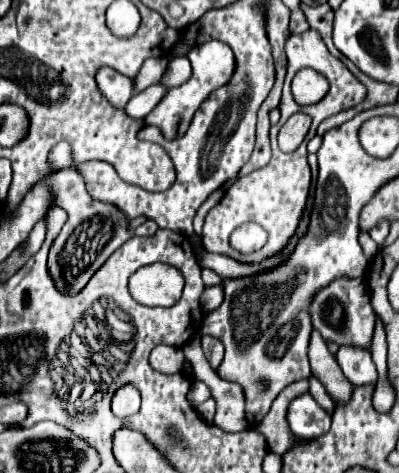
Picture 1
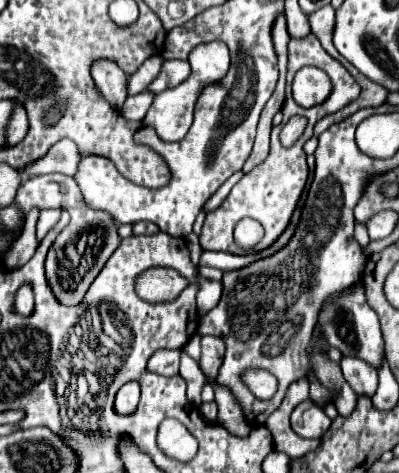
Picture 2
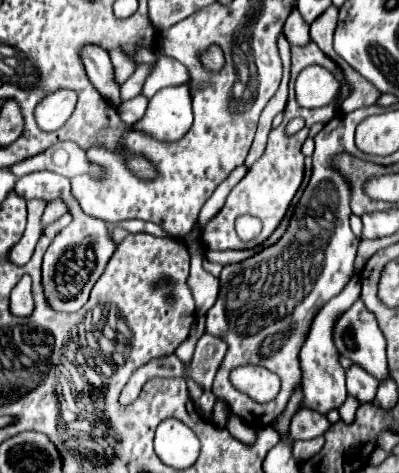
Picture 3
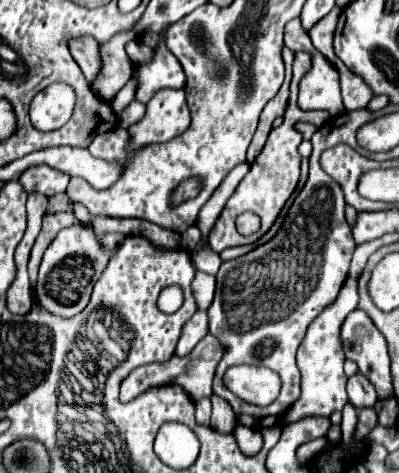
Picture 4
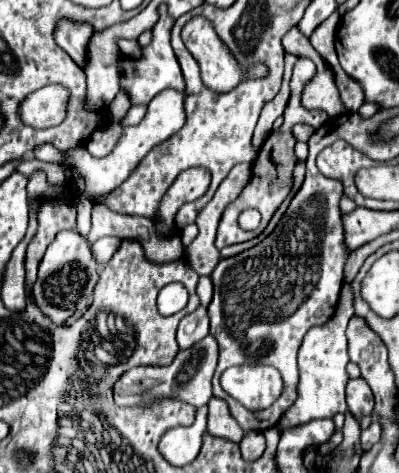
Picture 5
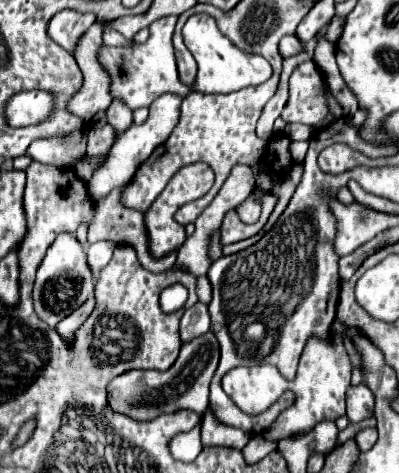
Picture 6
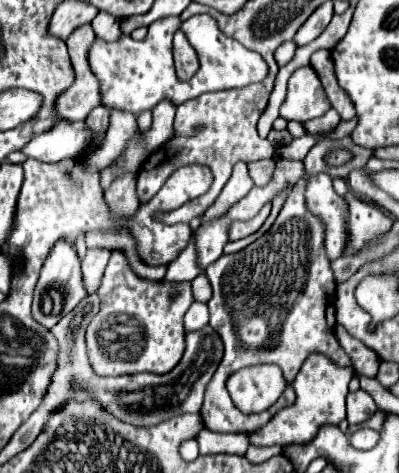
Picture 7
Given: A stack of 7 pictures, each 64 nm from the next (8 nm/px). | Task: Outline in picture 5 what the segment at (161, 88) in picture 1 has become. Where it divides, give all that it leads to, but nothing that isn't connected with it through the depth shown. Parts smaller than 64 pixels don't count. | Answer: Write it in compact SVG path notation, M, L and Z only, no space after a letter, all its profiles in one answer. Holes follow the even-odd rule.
M130 106L130 110L126 112L124 120L120 120L122 126L132 126L132 124L138 124L146 114L146 106Z

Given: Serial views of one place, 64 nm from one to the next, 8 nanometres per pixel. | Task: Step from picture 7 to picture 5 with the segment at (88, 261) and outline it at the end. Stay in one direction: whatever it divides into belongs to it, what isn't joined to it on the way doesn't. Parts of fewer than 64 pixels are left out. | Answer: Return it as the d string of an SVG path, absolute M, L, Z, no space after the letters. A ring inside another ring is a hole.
M106 236L106 238L96 240L96 242L92 244L92 250L94 250L96 260L98 260L100 264L106 264L106 262L112 258L112 254L118 250L120 242L122 242L122 240L116 238L116 236Z

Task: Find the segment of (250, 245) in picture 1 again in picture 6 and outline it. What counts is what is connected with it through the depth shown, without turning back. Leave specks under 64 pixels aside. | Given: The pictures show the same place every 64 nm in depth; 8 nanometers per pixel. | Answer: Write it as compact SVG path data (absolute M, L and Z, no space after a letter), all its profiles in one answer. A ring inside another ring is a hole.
M250 196L248 200L244 200L240 206L238 206L238 216L244 224L254 224L256 218L260 218L260 204L258 204L258 198L256 196Z

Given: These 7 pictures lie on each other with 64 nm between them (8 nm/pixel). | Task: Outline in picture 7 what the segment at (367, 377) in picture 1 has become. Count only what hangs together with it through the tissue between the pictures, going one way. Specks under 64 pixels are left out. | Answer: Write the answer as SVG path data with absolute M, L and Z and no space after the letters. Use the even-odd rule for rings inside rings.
M362 388L356 392L348 392L346 404L348 404L348 422L350 424L360 424L372 416L372 410L378 410L372 396L368 396L368 392L364 392Z

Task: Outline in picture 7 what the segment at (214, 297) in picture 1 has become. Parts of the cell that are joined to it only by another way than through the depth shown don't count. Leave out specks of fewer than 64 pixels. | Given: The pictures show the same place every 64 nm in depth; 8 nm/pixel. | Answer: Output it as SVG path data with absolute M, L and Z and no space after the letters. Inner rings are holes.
M200 274L198 278L192 280L192 292L198 302L208 302L212 298L212 288L210 288L208 278L204 274Z

